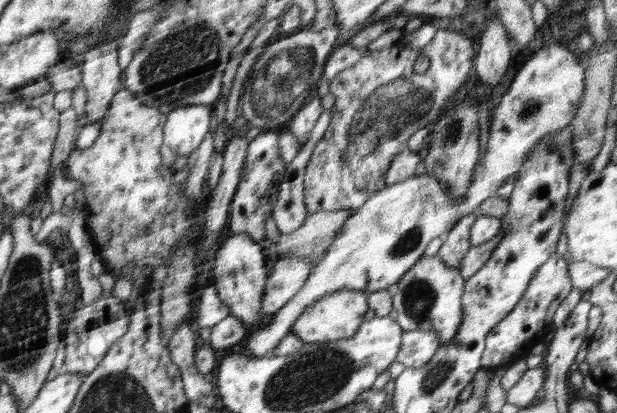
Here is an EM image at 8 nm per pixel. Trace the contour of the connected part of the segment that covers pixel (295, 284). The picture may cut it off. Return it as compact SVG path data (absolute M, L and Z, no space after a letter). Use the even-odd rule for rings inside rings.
M305 257L280 259L276 262L269 272L267 286L264 288L261 315L267 317L275 314L277 310L287 305L308 282L314 266L315 264Z

